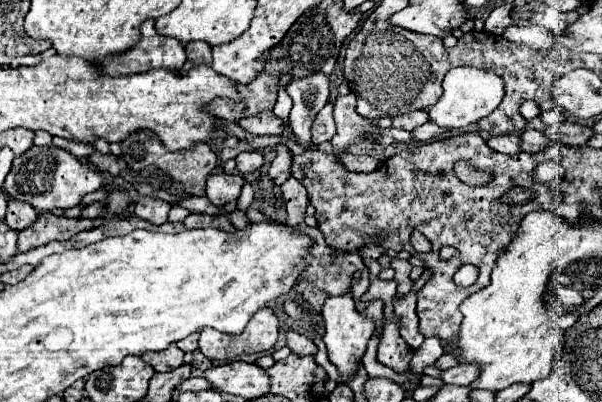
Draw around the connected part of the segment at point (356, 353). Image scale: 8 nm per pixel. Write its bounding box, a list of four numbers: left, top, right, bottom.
[323,294,375,384]

